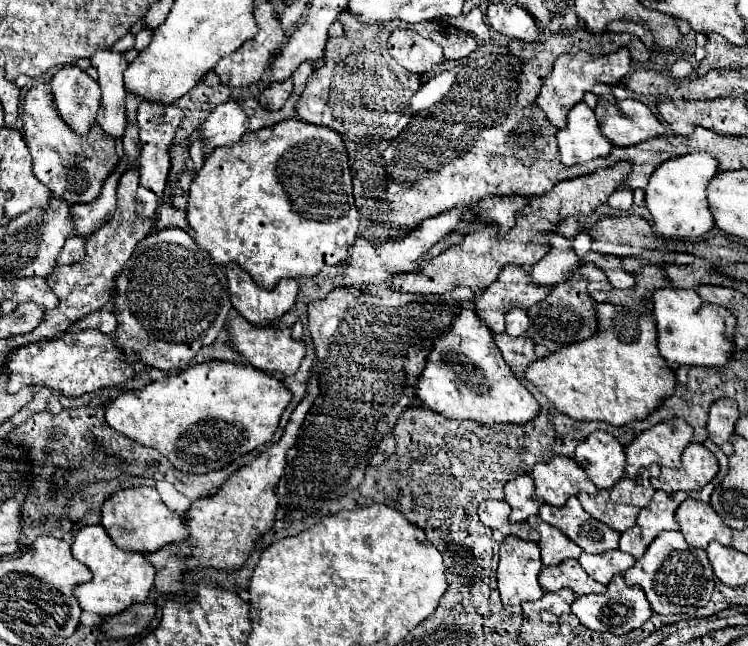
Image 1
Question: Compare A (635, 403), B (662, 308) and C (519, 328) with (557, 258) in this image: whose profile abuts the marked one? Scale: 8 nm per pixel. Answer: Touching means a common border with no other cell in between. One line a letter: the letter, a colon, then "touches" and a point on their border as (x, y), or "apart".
A: apart
B: apart
C: apart

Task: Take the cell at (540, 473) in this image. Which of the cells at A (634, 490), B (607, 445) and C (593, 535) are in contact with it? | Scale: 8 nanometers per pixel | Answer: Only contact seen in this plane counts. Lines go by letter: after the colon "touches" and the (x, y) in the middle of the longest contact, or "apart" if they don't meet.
A: touches (588, 493)
B: touches (585, 472)
C: touches (563, 504)

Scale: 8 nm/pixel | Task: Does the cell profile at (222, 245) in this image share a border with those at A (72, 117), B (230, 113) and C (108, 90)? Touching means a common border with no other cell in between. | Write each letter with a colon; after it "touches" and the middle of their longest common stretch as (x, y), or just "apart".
A: apart
B: touches (226, 145)
C: apart

